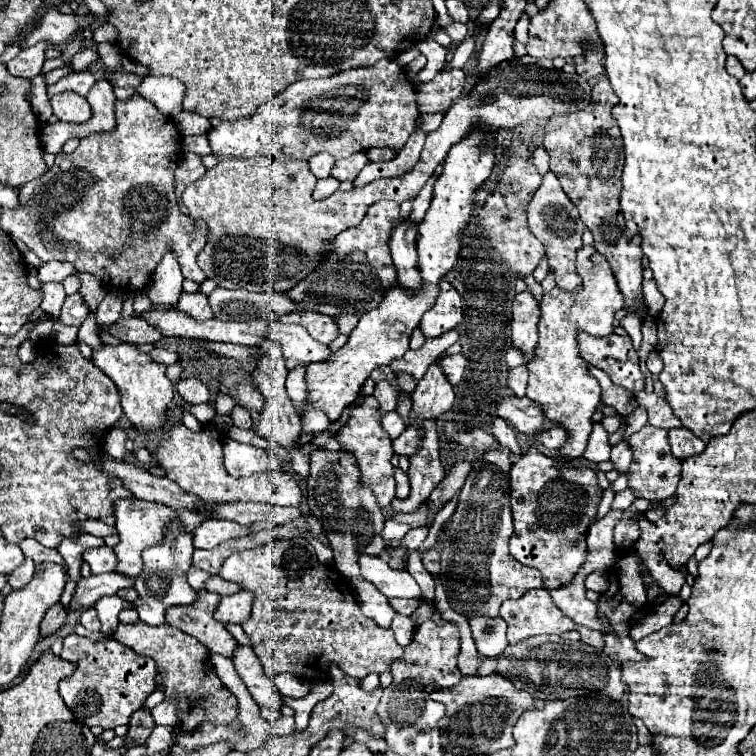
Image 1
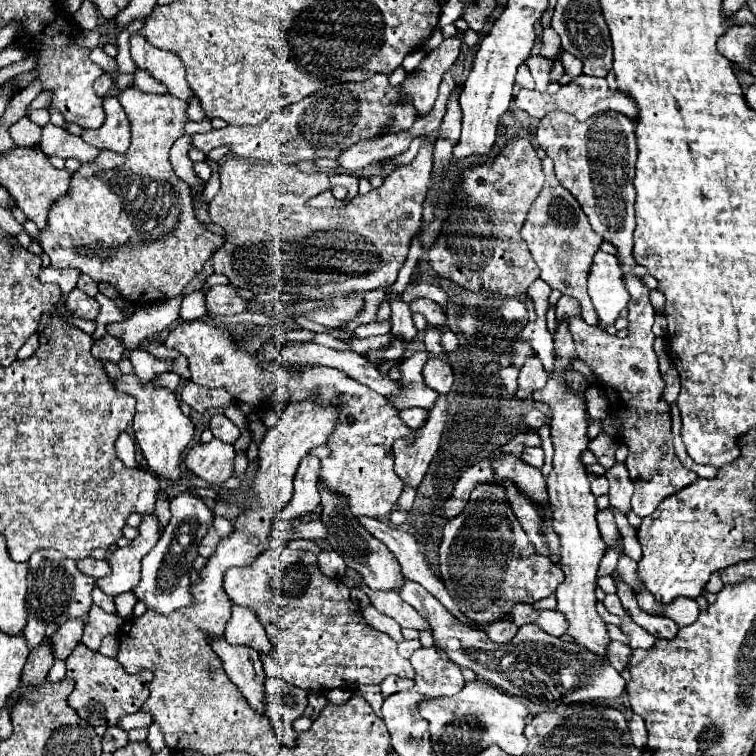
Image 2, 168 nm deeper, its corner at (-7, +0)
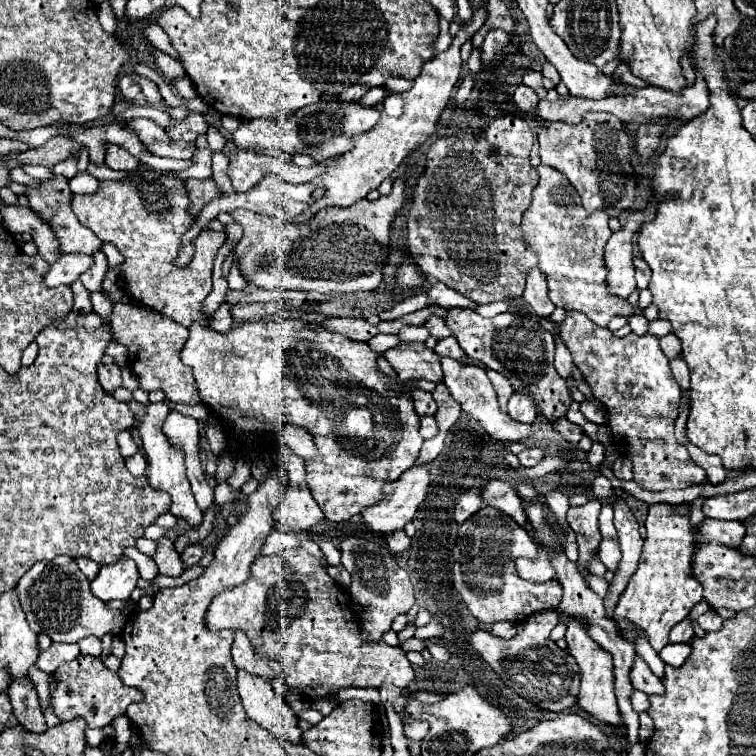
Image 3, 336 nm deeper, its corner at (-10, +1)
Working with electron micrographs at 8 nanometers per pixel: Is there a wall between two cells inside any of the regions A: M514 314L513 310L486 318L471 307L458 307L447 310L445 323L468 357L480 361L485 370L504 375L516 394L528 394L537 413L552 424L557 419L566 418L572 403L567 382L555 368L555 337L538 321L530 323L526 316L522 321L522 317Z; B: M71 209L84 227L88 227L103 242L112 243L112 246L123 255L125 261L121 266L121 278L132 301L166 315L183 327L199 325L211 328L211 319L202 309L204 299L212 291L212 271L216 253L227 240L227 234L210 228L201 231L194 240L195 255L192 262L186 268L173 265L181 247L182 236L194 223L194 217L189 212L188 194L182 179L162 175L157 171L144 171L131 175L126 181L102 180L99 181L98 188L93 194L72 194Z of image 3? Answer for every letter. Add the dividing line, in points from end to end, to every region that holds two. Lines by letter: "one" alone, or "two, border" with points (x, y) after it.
A: one
B: one

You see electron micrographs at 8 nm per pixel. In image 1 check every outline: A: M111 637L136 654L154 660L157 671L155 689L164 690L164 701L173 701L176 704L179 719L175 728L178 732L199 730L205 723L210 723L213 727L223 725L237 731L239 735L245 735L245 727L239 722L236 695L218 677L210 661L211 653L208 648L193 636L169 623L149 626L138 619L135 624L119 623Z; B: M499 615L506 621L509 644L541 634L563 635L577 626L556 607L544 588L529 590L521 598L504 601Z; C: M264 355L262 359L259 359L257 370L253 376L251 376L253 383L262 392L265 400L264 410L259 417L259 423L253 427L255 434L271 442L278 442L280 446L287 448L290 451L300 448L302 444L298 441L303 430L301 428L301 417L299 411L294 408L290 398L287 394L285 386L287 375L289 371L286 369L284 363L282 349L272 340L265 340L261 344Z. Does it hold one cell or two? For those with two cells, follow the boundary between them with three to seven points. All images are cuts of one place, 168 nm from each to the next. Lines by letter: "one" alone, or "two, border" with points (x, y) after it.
A: one
B: one
C: one

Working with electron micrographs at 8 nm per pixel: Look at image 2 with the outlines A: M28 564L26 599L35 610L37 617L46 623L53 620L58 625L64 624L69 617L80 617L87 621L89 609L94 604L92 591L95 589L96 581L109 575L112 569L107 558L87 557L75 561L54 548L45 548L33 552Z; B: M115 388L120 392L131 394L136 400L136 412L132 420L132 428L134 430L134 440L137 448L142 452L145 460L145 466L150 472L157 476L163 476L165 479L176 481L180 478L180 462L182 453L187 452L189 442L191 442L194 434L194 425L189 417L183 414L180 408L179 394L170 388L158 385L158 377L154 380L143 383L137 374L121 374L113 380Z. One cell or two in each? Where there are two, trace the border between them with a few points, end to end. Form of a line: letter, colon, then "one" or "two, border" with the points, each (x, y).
A: two, border (77, 561), (76, 565), (96, 580)
B: one

